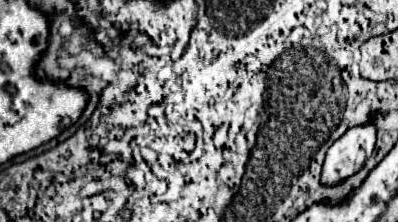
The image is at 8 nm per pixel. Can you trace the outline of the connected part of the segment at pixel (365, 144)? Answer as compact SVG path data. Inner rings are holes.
M370 115L362 127L350 127L326 153L322 167L322 183L334 185L356 173L364 161L372 155L376 143L376 119Z

